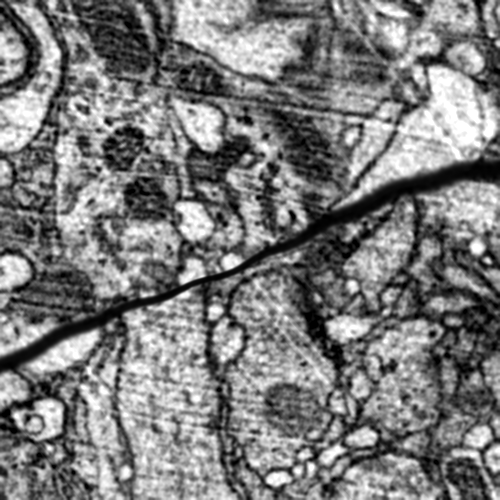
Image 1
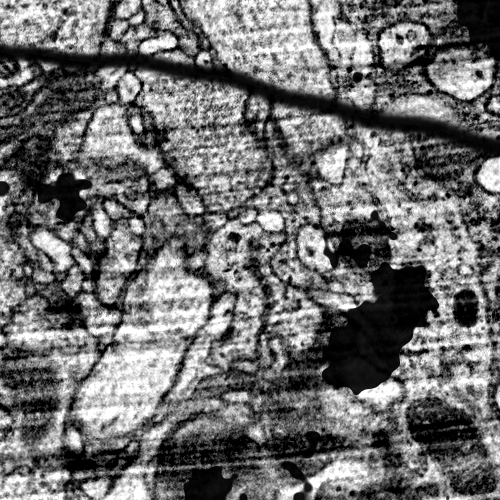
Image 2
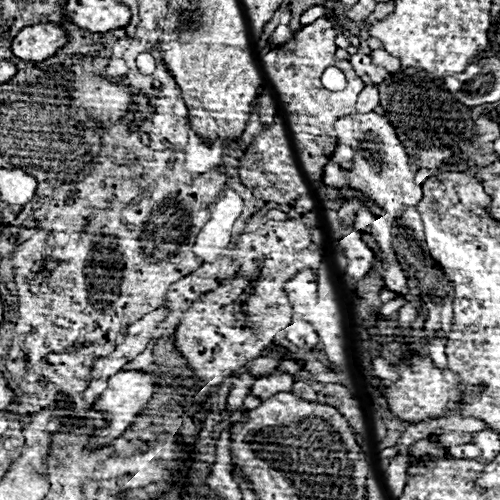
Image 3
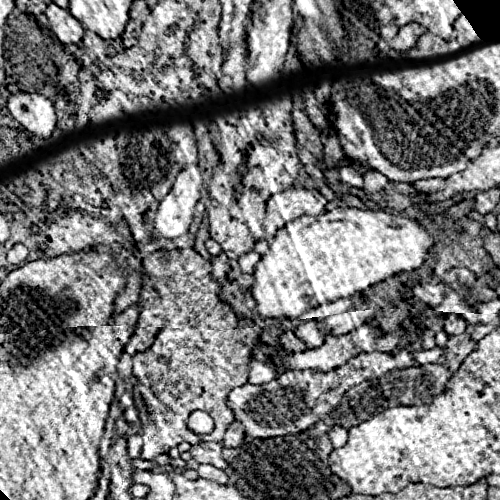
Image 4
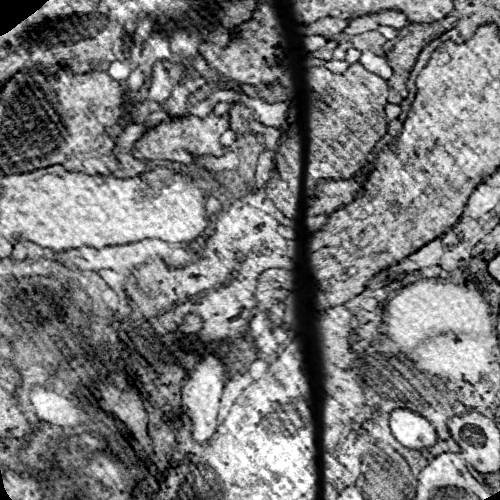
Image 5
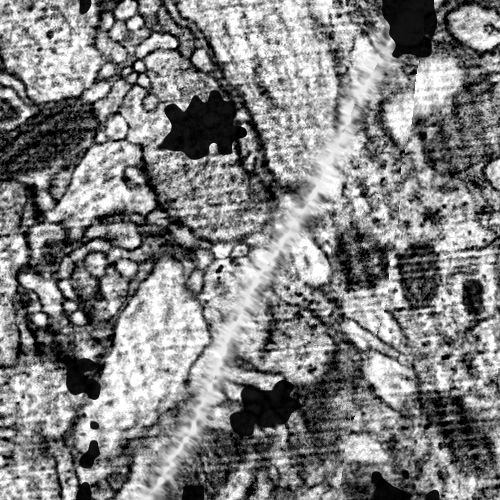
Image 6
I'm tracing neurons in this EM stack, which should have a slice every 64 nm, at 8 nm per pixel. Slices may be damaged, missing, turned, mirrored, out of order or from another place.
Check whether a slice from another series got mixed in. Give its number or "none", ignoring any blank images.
none

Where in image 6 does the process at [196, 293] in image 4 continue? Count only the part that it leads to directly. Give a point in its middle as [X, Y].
[195, 165]

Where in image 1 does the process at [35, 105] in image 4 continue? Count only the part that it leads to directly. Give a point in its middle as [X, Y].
[7, 272]

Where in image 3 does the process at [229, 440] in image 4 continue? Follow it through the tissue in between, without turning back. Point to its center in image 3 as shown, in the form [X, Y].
[367, 99]

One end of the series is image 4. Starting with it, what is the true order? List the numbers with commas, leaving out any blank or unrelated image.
4, 3, 6, 2, 5, 1

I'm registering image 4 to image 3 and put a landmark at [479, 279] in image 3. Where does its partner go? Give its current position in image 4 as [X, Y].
[443, 420]

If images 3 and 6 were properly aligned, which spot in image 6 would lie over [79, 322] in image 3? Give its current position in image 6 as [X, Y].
[444, 310]

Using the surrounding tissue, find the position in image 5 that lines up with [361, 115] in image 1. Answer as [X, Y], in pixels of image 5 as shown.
[82, 277]

